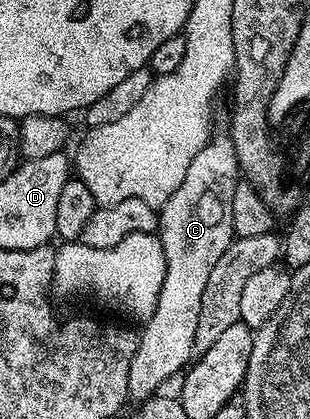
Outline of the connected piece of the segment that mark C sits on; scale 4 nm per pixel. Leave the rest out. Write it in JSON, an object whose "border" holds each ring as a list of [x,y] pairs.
{"border":[[[227,132],[213,133],[208,143],[194,156],[186,180],[178,184],[174,196],[158,210],[158,237],[166,252],[166,276],[158,304],[138,334],[134,360],[130,360],[128,397],[133,403],[153,397],[162,380],[183,371],[193,361],[194,331],[202,308],[202,291],[214,264],[231,244],[234,188],[242,181],[234,140]]]}

